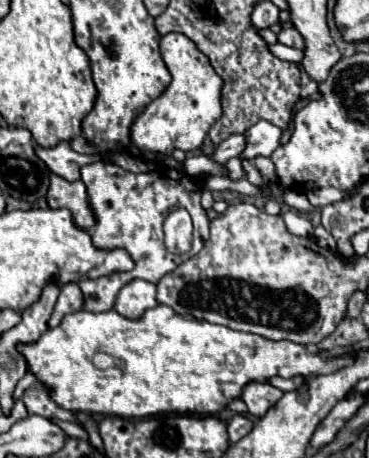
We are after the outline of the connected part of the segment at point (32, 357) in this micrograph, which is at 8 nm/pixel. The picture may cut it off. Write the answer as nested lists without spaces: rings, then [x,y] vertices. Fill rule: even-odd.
[[[155,306],[143,314],[139,320],[129,320],[115,310],[93,314],[87,310],[79,310],[67,314],[61,324],[53,330],[47,330],[37,344],[21,344],[17,346],[21,354],[25,354],[29,362],[29,370],[37,376],[43,386],[49,386],[49,396],[55,404],[71,412],[89,412],[89,414],[105,414],[105,416],[121,416],[121,418],[147,418],[163,412],[179,412],[179,414],[217,414],[231,400],[241,398],[243,388],[249,382],[269,382],[269,378],[281,374],[283,378],[293,376],[317,376],[331,374],[339,368],[353,362],[353,356],[321,356],[321,352],[309,354],[303,344],[289,340],[267,340],[257,334],[237,332],[221,324],[211,324],[207,320],[197,322],[195,318],[187,318],[177,314],[169,306]],[[95,354],[109,354],[119,362],[119,366],[101,370],[93,364]]]

